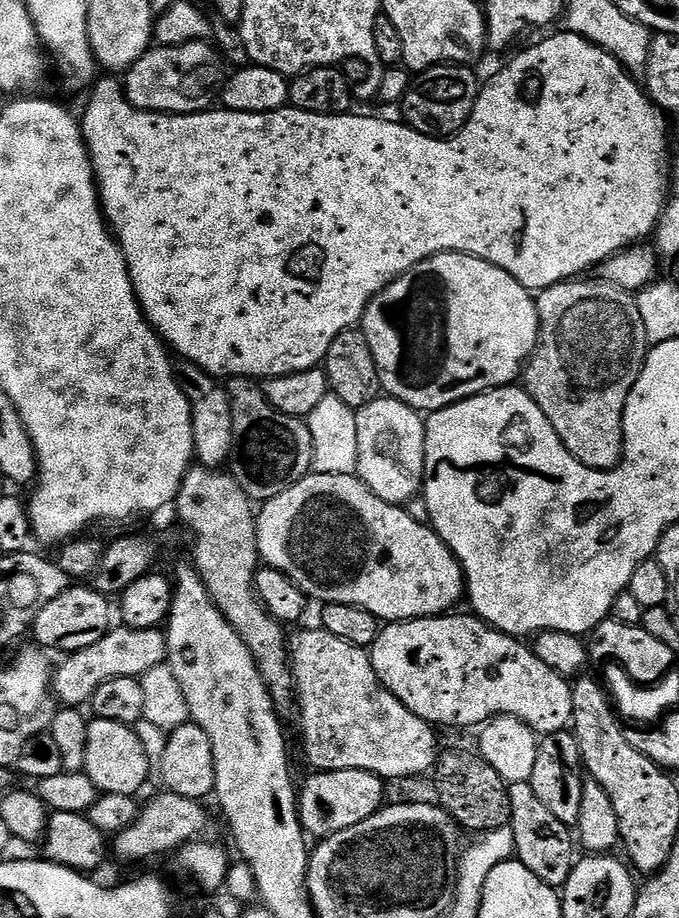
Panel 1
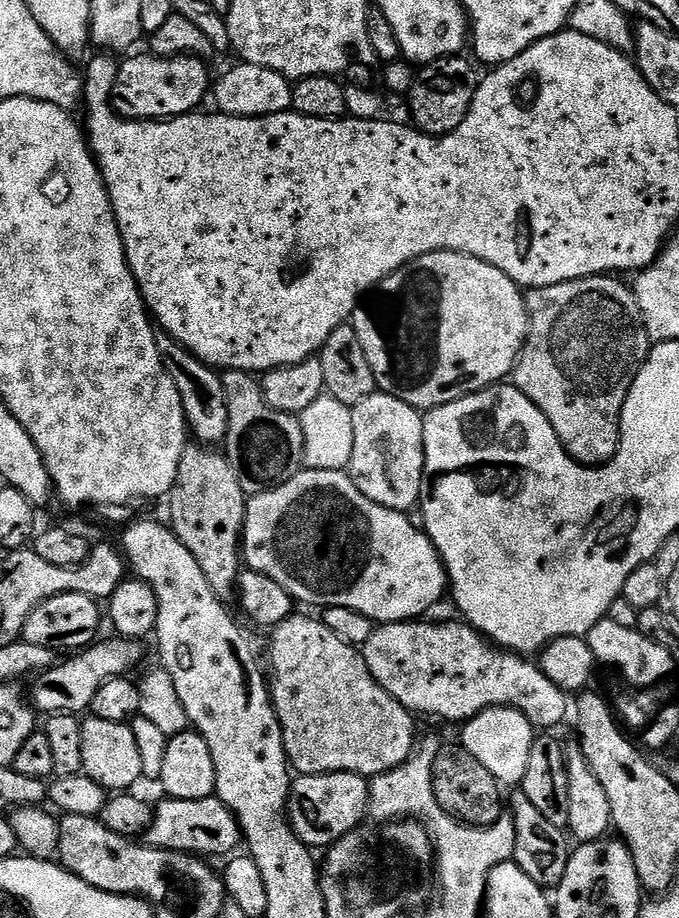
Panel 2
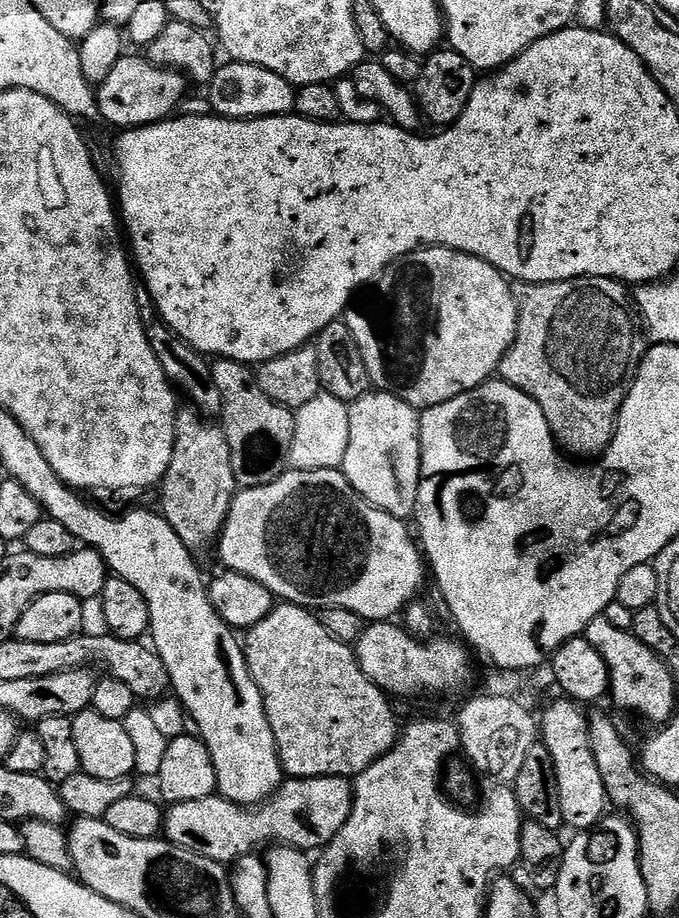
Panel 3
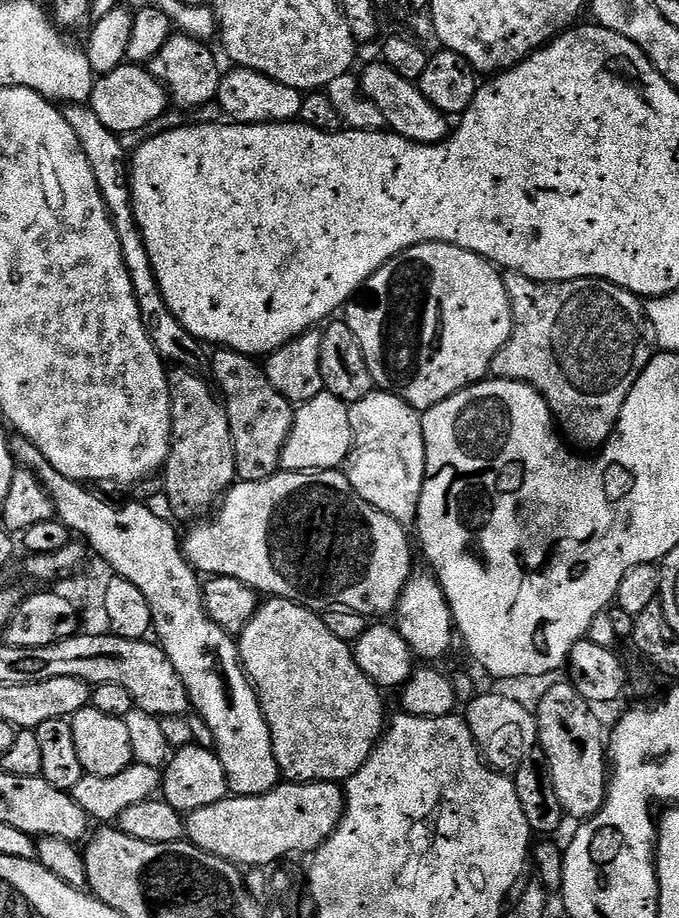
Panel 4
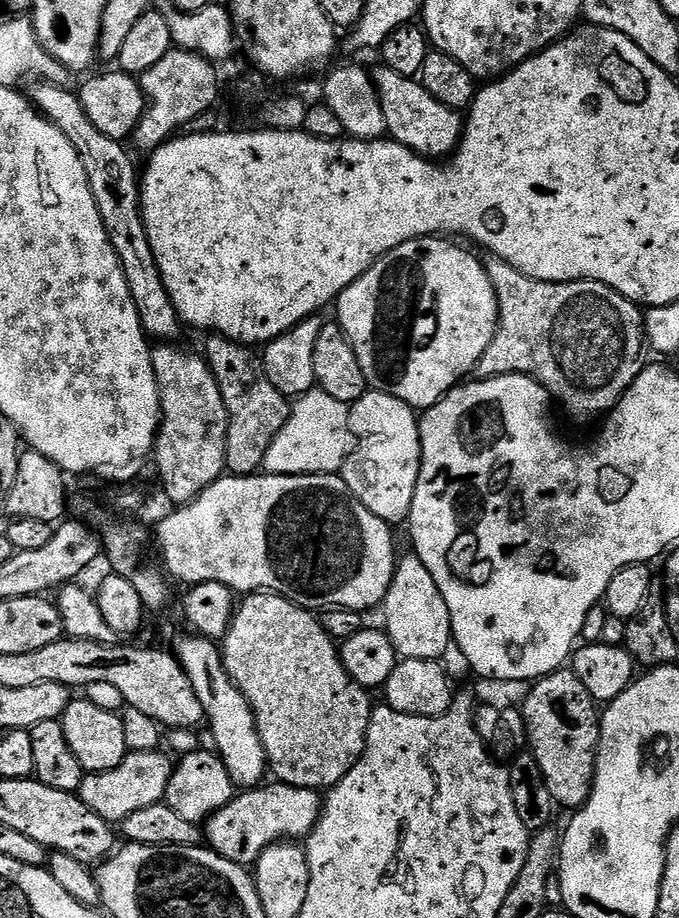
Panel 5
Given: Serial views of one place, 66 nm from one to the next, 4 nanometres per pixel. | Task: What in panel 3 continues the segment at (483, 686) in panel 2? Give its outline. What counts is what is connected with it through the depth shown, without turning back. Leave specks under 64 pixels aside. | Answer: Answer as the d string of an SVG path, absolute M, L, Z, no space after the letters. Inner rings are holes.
M369 623L354 645L356 657L366 678L370 678L370 682L377 684L389 697L420 696L423 692L460 692L471 682L473 657L459 639L423 640L397 624Z

